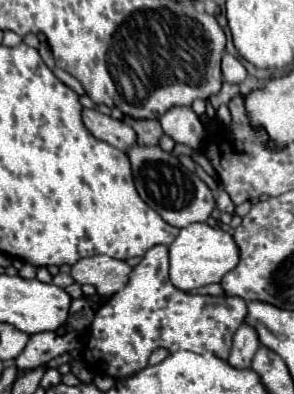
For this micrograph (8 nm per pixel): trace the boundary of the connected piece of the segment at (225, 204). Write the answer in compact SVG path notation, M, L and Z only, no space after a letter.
M219 190L217 192L217 210L221 210L221 212L229 212L229 214L233 214L233 202L231 202L231 198L229 198L229 194L225 192L225 190Z

